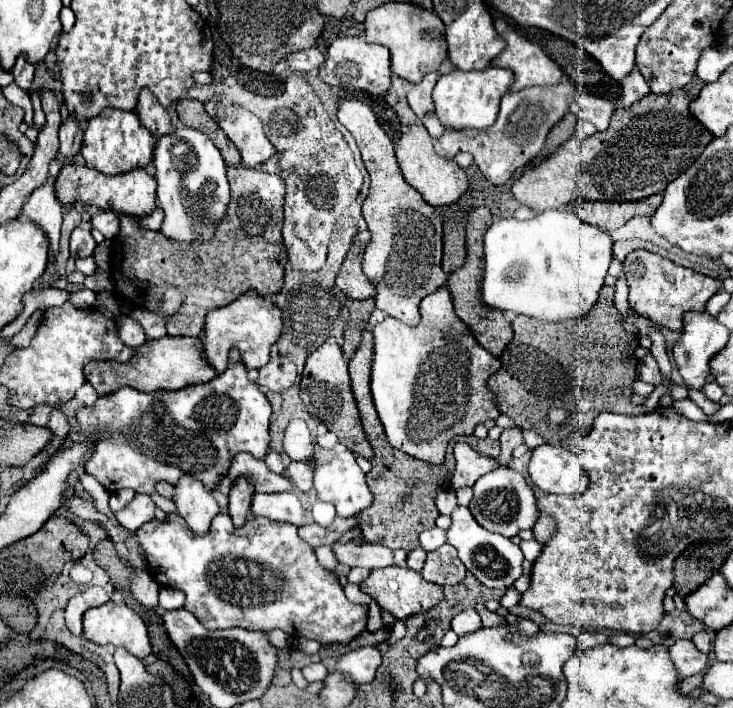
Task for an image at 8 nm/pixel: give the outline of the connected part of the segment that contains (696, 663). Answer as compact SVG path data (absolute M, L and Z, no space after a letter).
M678 639L674 645L670 645L670 657L680 673L680 677L690 677L696 675L704 669L708 663L706 655L696 649L696 645L688 639Z

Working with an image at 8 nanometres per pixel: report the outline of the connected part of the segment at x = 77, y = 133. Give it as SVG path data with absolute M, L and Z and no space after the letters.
M70 115L68 121L60 127L60 149L58 155L64 157L64 163L72 163L74 157L80 153L82 147L82 127L80 123Z

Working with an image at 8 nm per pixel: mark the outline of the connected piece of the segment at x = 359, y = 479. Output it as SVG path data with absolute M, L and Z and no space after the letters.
M350 451L340 453L334 461L330 461L328 465L322 465L314 471L314 489L318 493L318 497L322 501L330 501L336 507L336 513L340 517L352 517L356 513L360 513L362 509L366 509L372 501L374 495L366 485L366 475L364 471L358 467L356 457Z

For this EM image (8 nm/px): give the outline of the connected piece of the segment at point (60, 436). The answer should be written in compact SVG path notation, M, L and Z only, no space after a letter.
M52 411L50 413L50 419L48 419L46 427L52 431L52 443L56 443L56 445L60 445L66 439L68 429L70 429L64 413L60 413L60 411Z

